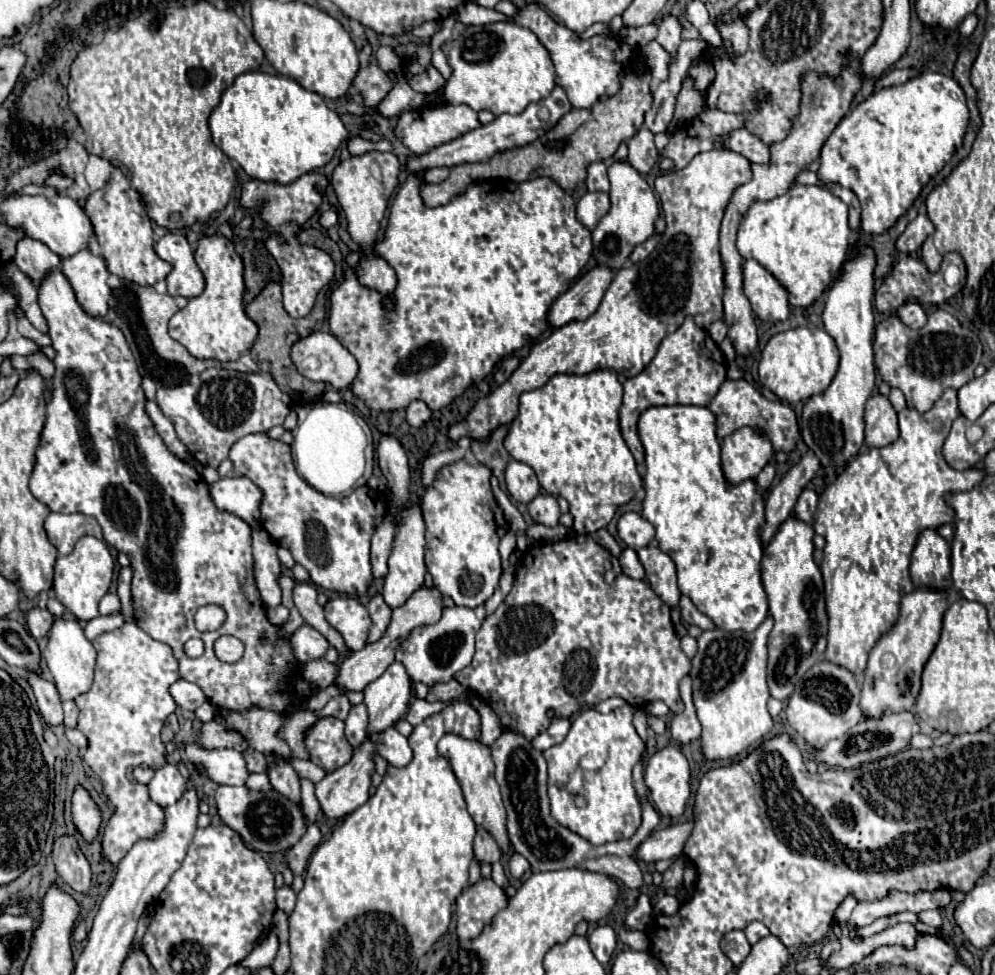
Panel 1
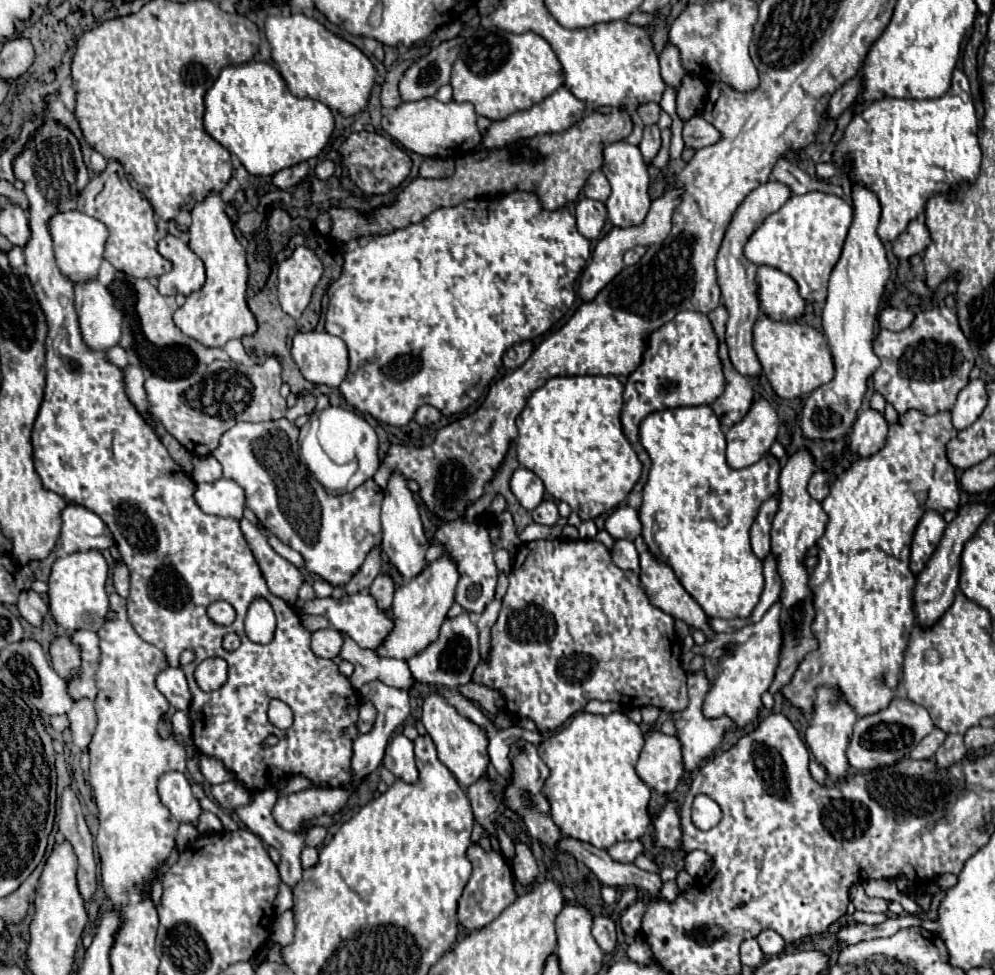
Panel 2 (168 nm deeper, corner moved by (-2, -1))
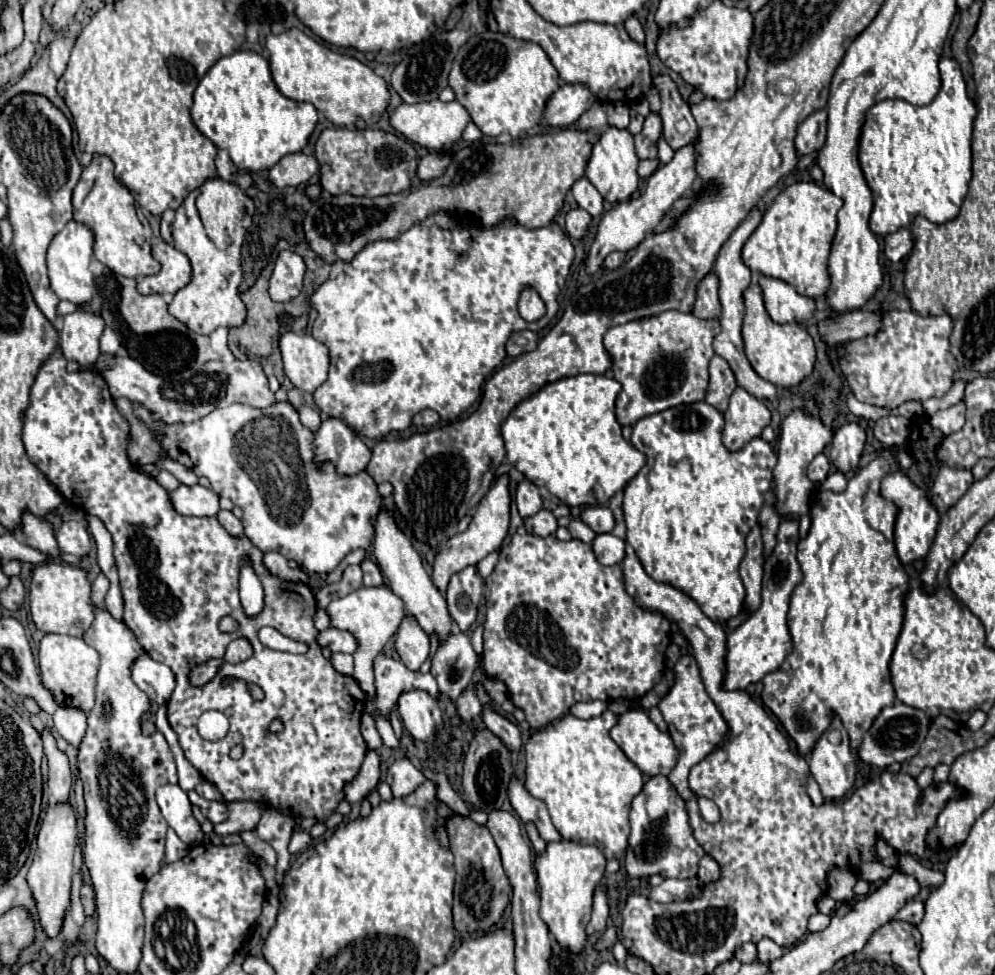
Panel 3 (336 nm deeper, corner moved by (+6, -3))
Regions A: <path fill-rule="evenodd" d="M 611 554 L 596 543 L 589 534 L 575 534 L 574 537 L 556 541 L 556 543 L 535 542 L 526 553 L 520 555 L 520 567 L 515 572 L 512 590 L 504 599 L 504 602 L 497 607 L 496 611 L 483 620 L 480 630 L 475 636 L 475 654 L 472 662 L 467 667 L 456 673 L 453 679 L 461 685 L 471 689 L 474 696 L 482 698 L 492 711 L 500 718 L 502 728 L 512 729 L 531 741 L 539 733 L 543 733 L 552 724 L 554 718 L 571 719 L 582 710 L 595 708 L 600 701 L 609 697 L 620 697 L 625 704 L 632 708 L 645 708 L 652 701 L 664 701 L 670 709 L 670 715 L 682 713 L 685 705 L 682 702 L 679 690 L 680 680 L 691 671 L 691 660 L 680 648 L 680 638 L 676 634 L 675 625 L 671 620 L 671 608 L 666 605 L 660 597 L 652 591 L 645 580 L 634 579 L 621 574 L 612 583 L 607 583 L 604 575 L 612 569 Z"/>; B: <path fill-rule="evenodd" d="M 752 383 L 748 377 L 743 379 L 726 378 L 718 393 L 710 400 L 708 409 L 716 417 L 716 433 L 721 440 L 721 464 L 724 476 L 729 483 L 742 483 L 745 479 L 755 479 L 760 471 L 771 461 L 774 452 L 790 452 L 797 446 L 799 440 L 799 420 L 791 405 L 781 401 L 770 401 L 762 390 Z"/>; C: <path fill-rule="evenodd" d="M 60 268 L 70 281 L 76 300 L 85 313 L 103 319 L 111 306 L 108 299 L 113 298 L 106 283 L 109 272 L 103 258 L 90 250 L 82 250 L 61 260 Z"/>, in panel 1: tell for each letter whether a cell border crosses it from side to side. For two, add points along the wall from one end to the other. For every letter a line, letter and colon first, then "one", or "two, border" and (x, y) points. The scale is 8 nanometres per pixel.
A: one
B: two, border (722, 440), (737, 428), (745, 425), (754, 426), (768, 438), (775, 450)
C: one

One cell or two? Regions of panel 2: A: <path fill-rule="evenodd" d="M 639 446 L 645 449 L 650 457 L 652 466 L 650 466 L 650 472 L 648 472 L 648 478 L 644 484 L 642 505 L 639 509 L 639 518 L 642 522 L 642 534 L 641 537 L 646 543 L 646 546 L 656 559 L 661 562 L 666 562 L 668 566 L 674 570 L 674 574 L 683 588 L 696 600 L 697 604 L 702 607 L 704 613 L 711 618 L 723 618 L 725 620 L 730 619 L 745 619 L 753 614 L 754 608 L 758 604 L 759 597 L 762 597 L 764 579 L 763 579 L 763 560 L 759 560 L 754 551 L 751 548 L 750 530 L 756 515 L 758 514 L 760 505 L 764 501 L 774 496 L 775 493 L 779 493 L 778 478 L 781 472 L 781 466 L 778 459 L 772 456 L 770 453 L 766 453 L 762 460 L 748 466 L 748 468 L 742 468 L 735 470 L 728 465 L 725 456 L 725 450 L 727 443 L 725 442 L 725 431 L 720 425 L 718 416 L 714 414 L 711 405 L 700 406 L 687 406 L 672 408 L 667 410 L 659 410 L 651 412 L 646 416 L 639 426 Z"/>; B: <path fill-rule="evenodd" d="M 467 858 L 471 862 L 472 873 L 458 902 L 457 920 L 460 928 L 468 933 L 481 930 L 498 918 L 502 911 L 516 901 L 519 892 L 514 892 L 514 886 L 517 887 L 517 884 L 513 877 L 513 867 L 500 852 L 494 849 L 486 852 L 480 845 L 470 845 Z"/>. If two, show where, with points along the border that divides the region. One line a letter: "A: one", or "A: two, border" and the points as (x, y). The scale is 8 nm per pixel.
A: one
B: one

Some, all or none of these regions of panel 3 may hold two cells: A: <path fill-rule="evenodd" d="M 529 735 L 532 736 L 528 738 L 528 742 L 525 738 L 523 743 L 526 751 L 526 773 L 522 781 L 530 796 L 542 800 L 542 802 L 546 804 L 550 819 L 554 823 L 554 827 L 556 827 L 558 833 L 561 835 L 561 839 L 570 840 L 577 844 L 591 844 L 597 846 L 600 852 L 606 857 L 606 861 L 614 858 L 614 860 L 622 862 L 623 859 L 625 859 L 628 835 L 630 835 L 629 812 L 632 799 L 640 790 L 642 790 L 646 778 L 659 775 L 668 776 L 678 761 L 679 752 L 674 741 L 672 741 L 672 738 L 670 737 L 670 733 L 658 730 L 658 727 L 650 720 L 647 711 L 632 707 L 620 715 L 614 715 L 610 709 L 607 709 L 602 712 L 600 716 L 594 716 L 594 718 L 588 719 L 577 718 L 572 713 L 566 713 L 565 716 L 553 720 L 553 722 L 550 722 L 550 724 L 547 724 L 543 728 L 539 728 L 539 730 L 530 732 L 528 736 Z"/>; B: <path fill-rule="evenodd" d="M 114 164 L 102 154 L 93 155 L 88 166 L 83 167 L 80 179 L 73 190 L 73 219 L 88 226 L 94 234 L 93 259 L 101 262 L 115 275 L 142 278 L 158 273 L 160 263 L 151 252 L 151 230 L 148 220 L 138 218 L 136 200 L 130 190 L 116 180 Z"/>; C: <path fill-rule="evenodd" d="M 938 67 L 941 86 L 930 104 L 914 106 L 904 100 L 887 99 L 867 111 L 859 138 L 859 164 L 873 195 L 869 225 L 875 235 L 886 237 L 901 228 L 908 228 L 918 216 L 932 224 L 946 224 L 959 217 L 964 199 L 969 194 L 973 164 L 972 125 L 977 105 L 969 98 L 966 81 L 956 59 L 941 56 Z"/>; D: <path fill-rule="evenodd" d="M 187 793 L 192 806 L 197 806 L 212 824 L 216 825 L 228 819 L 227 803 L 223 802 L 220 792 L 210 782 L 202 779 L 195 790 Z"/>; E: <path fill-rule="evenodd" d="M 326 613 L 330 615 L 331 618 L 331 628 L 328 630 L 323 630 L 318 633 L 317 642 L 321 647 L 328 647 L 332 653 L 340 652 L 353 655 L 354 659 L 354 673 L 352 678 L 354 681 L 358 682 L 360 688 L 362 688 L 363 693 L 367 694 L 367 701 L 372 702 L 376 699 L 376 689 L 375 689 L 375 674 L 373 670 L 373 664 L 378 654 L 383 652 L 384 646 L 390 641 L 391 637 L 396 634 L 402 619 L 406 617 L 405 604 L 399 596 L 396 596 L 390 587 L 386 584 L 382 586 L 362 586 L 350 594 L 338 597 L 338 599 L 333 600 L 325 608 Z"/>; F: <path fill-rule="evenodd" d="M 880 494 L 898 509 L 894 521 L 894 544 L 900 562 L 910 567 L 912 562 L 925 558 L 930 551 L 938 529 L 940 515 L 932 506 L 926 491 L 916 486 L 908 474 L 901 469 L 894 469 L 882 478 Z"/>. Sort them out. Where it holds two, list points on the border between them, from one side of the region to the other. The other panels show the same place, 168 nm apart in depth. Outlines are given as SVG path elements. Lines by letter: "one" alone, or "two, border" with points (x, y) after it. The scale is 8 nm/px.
A: two, border (617, 715), (615, 723), (609, 729), (609, 736), (646, 777)
B: one
C: one
D: two, border (195, 790), (207, 800), (222, 801)
E: two, border (331, 627), (346, 629), (354, 637), (357, 646), (353, 654)
F: one

